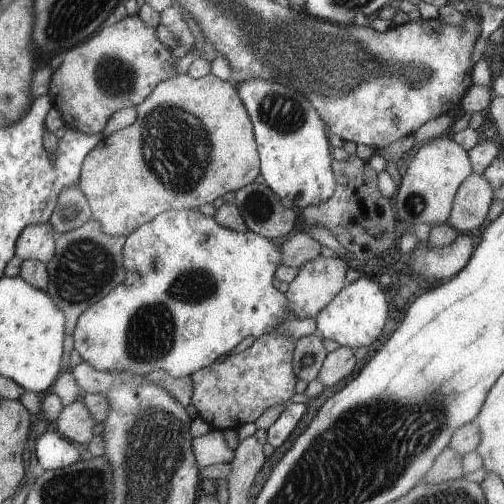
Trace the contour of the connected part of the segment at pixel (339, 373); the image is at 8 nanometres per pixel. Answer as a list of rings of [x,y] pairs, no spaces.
[[[339,347],[330,352],[321,366],[317,380],[324,387],[334,386],[340,380],[354,372],[358,360],[354,357],[354,350],[350,347]]]

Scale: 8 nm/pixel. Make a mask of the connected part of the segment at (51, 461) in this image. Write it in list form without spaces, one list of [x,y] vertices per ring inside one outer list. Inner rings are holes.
[[[52,426],[37,440],[35,452],[40,471],[61,469],[81,459],[80,450]]]

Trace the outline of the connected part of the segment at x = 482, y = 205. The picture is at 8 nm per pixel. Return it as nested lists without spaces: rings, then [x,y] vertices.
[[[473,172],[458,189],[447,223],[460,233],[479,228],[495,200],[493,192],[486,177]]]

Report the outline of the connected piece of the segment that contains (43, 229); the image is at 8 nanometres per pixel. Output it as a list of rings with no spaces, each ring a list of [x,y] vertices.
[[[48,222],[30,225],[21,233],[17,241],[16,254],[20,260],[36,259],[47,263],[55,253],[58,232]]]

